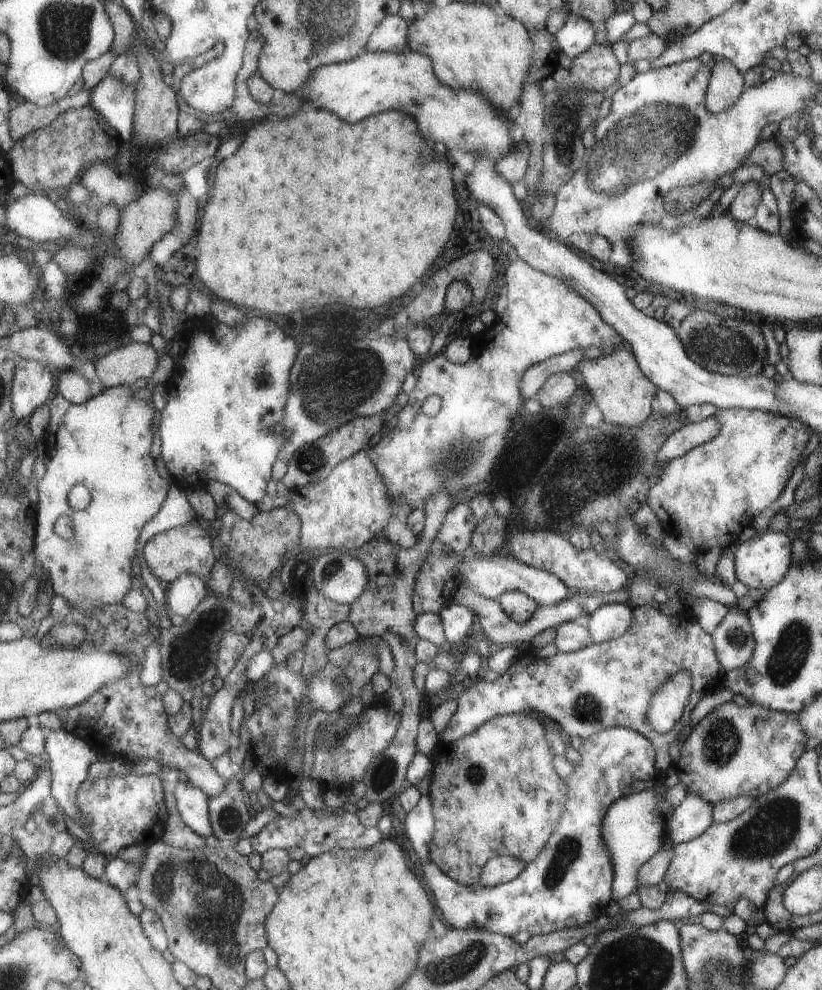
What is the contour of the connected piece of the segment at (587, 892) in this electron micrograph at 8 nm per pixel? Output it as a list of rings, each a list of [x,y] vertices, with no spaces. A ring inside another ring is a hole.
[[[608,727],[581,736],[574,748],[579,762],[564,780],[564,807],[553,833],[540,854],[511,881],[493,887],[463,885],[444,874],[433,862],[421,863],[441,917],[453,927],[479,928],[513,937],[516,933],[545,935],[579,927],[604,915],[612,899],[613,866],[601,835],[602,821],[609,806],[620,797],[657,784],[662,791],[654,808],[656,816],[669,822],[674,810],[666,800],[664,772],[657,770],[653,746],[641,735],[624,727]]]

